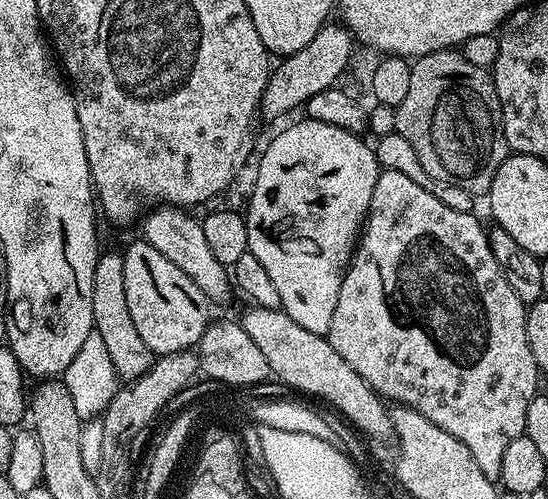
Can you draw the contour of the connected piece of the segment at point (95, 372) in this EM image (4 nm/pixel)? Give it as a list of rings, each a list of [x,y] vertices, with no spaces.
[[[94,331],[89,334],[89,338],[85,338],[81,350],[77,350],[77,358],[73,358],[73,362],[69,362],[61,379],[63,385],[69,390],[69,395],[73,398],[73,406],[77,410],[77,414],[86,422],[81,434],[81,462],[85,462],[87,472],[94,474],[98,472],[101,462],[101,442],[105,442],[103,421],[99,417],[102,417],[117,391],[117,375],[101,334]]]

